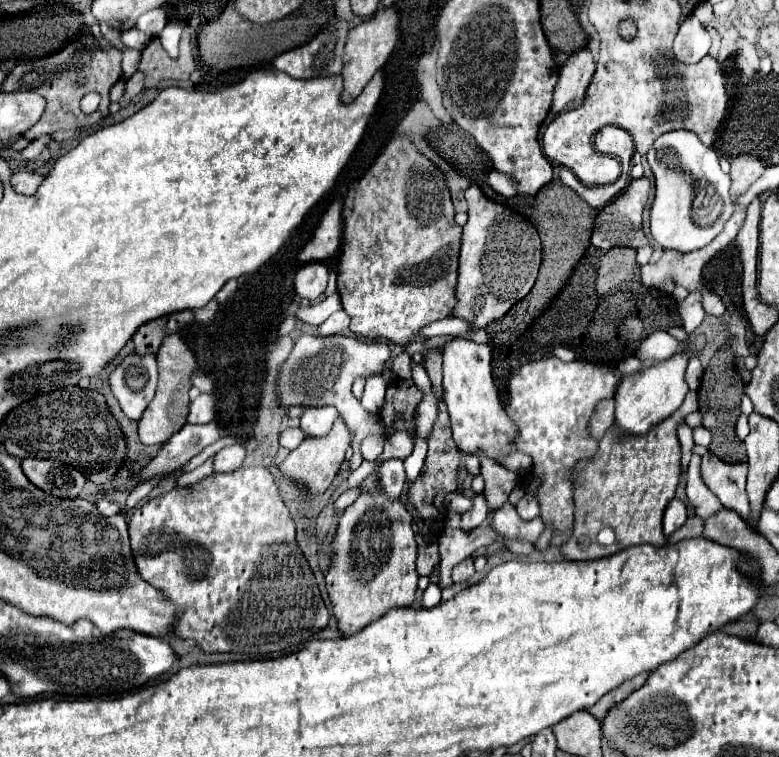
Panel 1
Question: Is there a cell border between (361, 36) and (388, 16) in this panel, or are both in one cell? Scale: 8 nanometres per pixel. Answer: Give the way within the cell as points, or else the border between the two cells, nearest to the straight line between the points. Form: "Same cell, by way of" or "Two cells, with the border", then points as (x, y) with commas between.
Same cell, by way of (362, 29)

